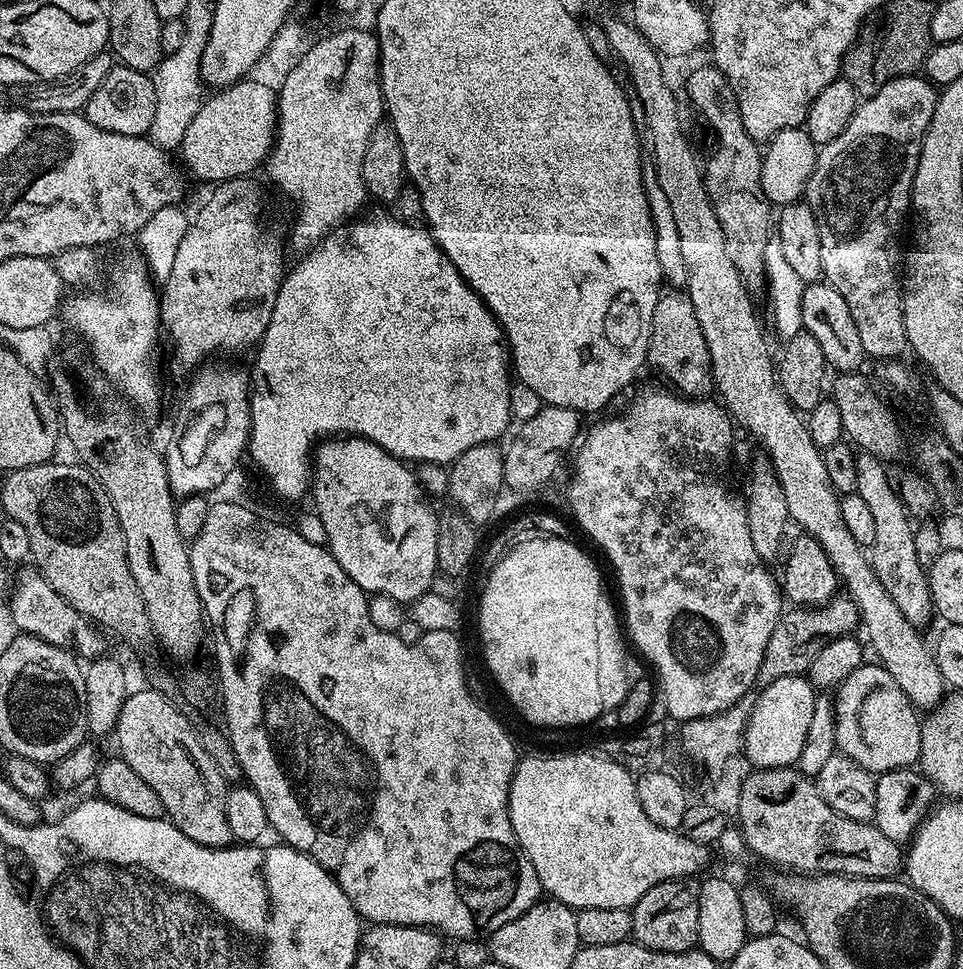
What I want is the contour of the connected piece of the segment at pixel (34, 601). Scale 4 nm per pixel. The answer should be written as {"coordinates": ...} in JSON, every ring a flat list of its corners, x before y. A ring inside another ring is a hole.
{"coordinates":[[24,566,15,573,14,583,7,597,8,612,12,615,12,624,17,633,25,636,37,636,42,642,50,642,59,648,67,648,80,658,96,658,104,651,104,640,100,637,101,629,85,618,46,578,36,571,35,567]]}

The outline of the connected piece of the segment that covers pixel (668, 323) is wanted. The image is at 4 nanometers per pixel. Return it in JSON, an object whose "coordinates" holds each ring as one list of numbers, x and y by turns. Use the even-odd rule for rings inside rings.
{"coordinates":[[665,291,654,306,647,363,653,364,679,395,704,398,713,391,710,350,706,350,706,338,702,338,702,326,698,326,698,314,694,314,694,302,690,302,687,291]]}

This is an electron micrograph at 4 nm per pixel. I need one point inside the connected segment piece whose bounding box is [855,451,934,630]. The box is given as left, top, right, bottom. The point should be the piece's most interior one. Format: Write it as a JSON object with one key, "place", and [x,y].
{"place":[893,556]}

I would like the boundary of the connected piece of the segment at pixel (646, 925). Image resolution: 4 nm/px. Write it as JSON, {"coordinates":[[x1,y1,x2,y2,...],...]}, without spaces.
{"coordinates":[[691,879,667,880,642,894,639,902,633,906,632,935,635,943,646,946,655,952,693,951,699,945,698,938,698,898,700,889]]}

